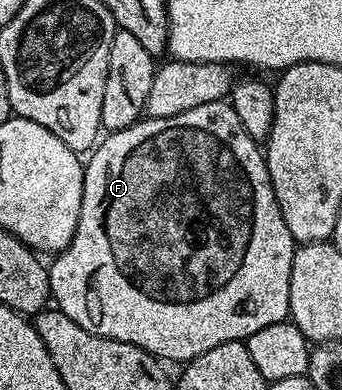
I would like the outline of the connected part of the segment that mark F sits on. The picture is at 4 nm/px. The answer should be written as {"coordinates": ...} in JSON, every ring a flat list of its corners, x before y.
{"coordinates":[[229,102,196,105,196,109,176,113,176,117,143,117,128,129,109,132,89,152,88,158,82,172,80,221,76,233,69,245,53,256,54,264,51,262,48,267,53,302,80,328,89,334,130,342,159,360,175,359,182,365,208,353,208,349,216,349,216,345,245,341,252,333,281,323,289,316,292,257,296,244,292,233,288,233,288,225,284,225,284,217,280,217,263,148,251,135,244,133,244,125,240,125,240,117,236,117]]}

